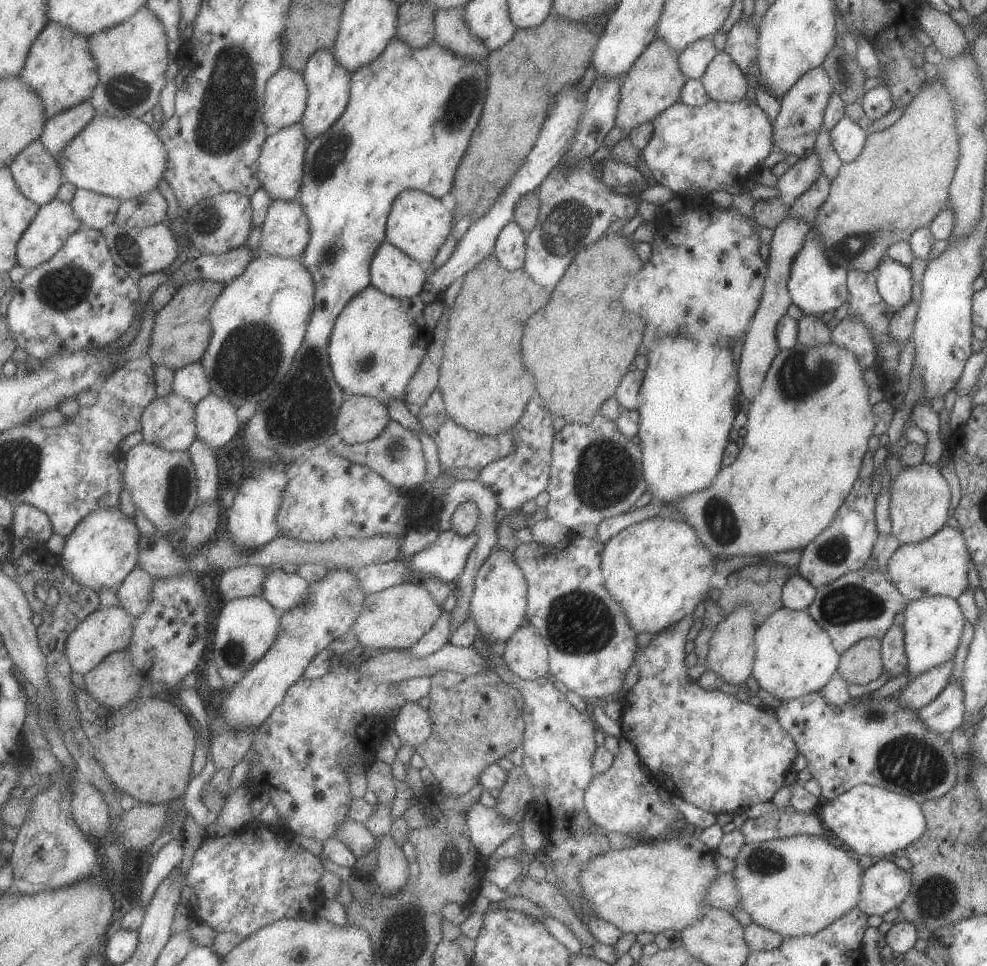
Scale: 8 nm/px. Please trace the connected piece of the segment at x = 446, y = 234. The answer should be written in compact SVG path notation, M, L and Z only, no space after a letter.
M408 190L393 206L392 215L389 217L387 242L396 245L423 266L430 267L450 239L456 221L454 209L447 200L438 199L426 192Z

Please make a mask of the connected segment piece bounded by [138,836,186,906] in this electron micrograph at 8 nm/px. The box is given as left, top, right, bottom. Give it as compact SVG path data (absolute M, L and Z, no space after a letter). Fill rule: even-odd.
M180 836L174 838L156 855L153 865L149 869L149 873L143 878L141 886L139 905L150 905L154 896L156 896L158 888L178 870L186 848L184 848L184 839Z

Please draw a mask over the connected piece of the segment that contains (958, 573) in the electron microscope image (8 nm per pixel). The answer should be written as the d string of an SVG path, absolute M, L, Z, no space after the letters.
M945 526L921 542L902 544L887 563L888 580L907 602L935 595L958 599L964 590L968 590L969 562L971 559L960 529Z

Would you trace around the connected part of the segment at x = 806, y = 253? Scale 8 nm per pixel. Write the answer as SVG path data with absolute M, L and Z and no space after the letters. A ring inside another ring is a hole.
M811 229L803 248L793 261L788 291L792 303L807 316L821 317L836 311L847 302L847 272L844 268L835 266L828 261L823 250L819 235Z

